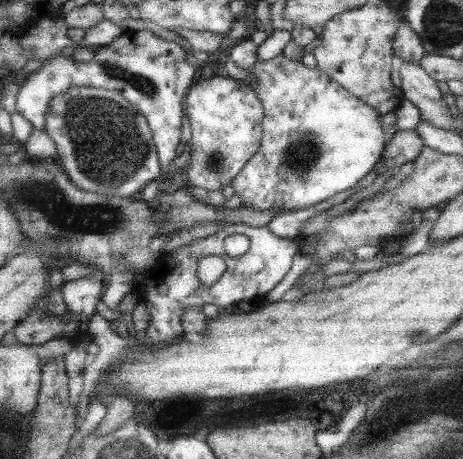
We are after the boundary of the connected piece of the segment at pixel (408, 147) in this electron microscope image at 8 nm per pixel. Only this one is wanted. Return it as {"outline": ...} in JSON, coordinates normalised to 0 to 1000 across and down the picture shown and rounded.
{"outline":[[[896,281],[857,285],[844,305],[836,303],[827,336],[819,353],[806,362],[803,373],[819,383],[838,368],[857,370],[862,362],[901,344],[914,322],[918,322],[918,312],[905,303]]]}

